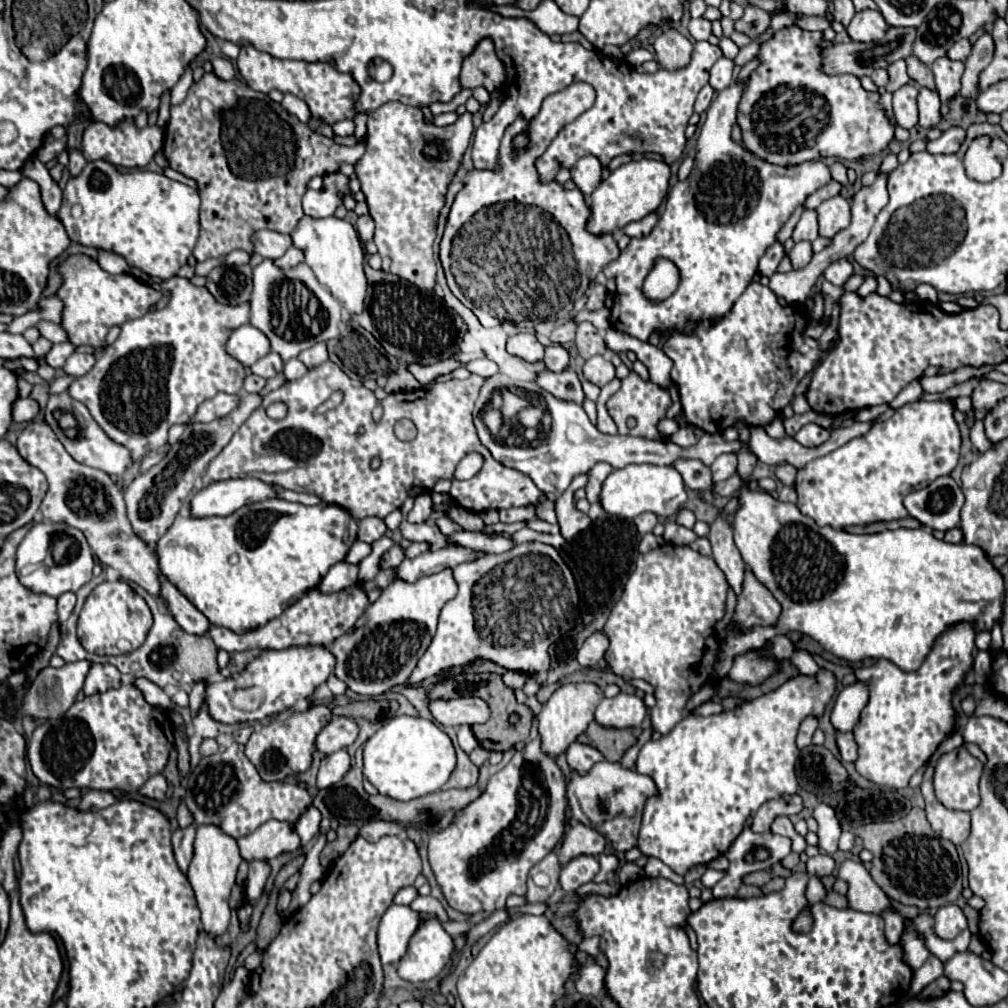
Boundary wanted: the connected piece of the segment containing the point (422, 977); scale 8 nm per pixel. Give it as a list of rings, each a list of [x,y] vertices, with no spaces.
[[[427,919],[413,935],[409,953],[405,953],[401,965],[397,965],[397,973],[409,983],[429,981],[451,961],[451,949],[455,949],[455,945],[451,945],[451,935],[437,919]]]

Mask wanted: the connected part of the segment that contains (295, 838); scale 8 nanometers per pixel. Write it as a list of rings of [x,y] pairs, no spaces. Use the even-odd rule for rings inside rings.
[[[271,819],[265,825],[261,825],[257,831],[253,831],[247,837],[237,839],[241,857],[245,861],[253,859],[273,859],[281,853],[293,853],[299,849],[299,835],[295,827],[291,827],[287,821]]]

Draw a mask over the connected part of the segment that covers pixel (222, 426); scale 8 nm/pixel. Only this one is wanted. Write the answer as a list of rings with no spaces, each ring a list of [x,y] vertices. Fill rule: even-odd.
[[[245,393],[239,399],[239,405],[225,417],[221,419],[213,419],[211,423],[195,423],[195,425],[187,425],[181,439],[169,447],[167,457],[151,467],[147,473],[139,475],[125,491],[125,503],[127,503],[127,515],[133,527],[133,533],[147,541],[147,543],[155,543],[173,523],[175,515],[179,513],[183,499],[189,497],[189,493],[193,491],[197,479],[201,479],[201,475],[205,473],[207,465],[211,459],[215,459],[221,449],[231,441],[231,437],[235,435],[235,431],[247,421],[247,417],[261,407],[261,395],[259,393]]]

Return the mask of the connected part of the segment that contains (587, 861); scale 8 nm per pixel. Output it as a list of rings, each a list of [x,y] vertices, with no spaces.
[[[581,855],[581,857],[575,857],[567,865],[561,867],[559,883],[561,883],[565,893],[573,893],[581,885],[589,883],[597,871],[599,871],[599,861],[595,857]]]

